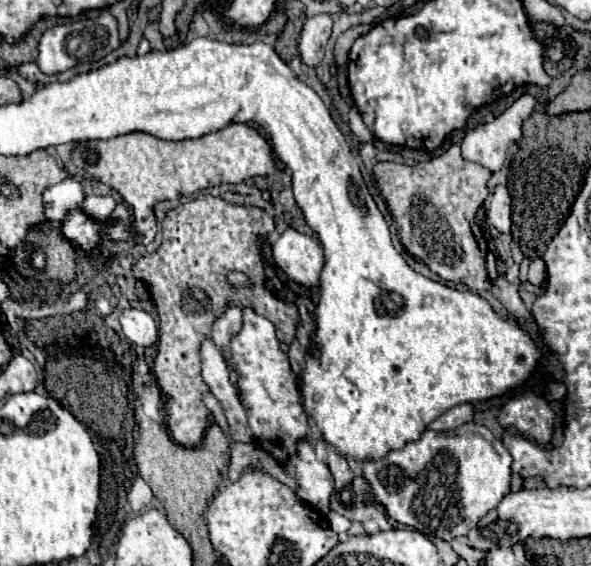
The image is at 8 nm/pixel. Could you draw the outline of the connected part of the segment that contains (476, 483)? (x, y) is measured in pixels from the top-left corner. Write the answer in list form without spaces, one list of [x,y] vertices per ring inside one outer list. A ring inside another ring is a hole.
[[[470,422],[470,428],[462,432],[438,434],[436,430],[426,430],[420,440],[408,442],[402,450],[392,450],[386,458],[364,464],[364,478],[376,500],[386,506],[388,516],[428,538],[446,542],[456,536],[466,536],[488,510],[500,504],[510,492],[510,476],[510,452],[486,426],[476,422]],[[454,482],[460,498],[454,492]]]

